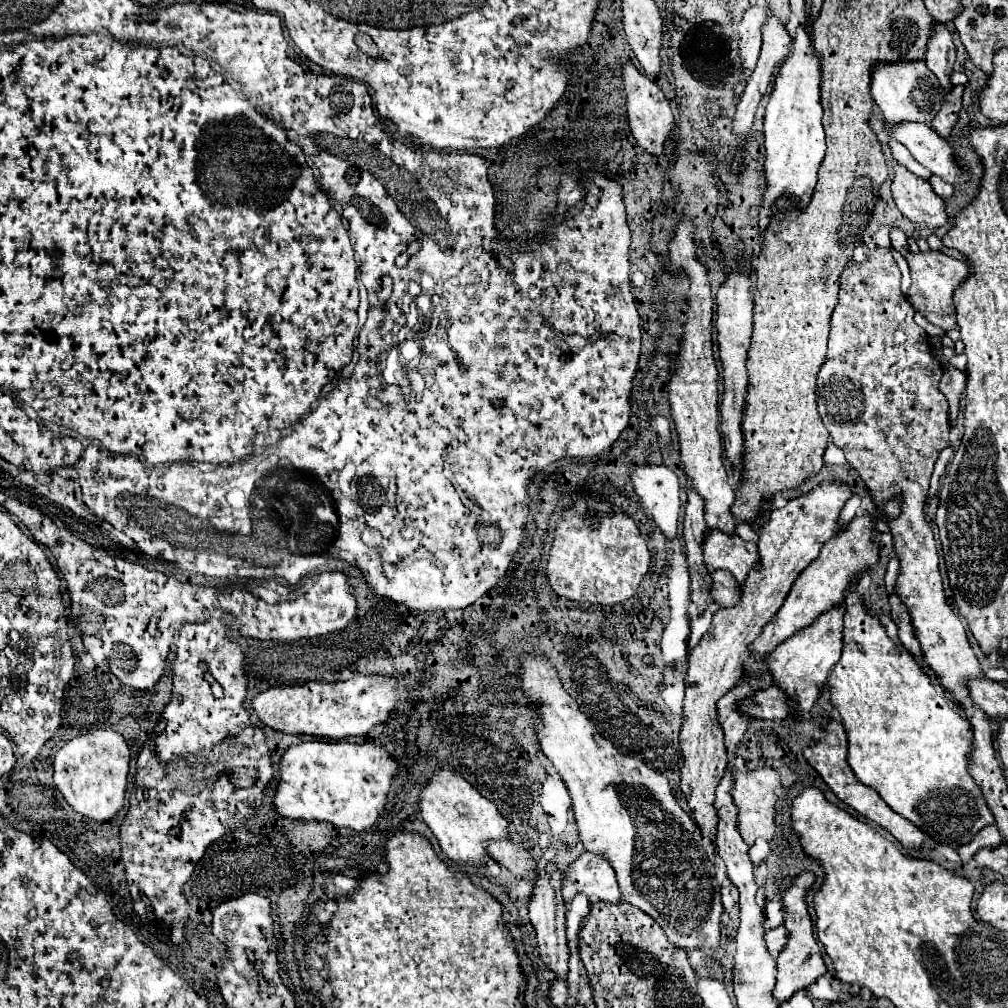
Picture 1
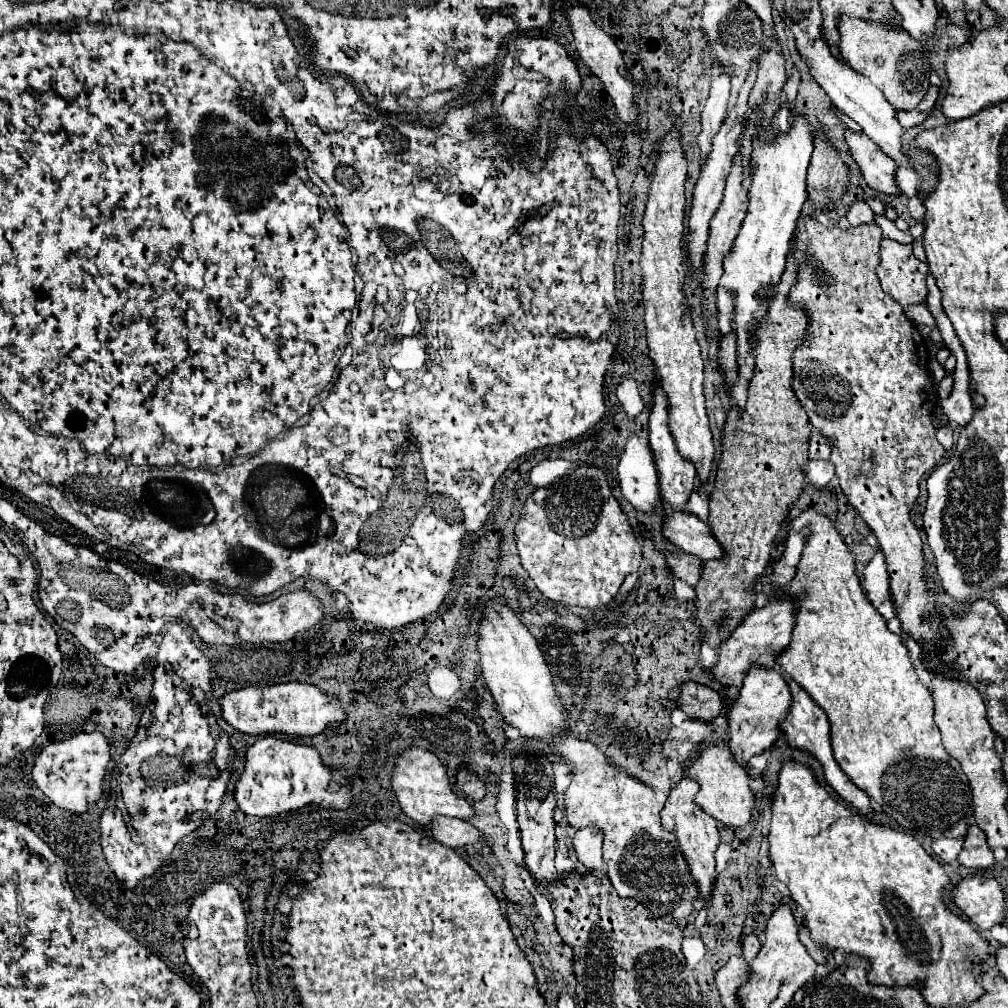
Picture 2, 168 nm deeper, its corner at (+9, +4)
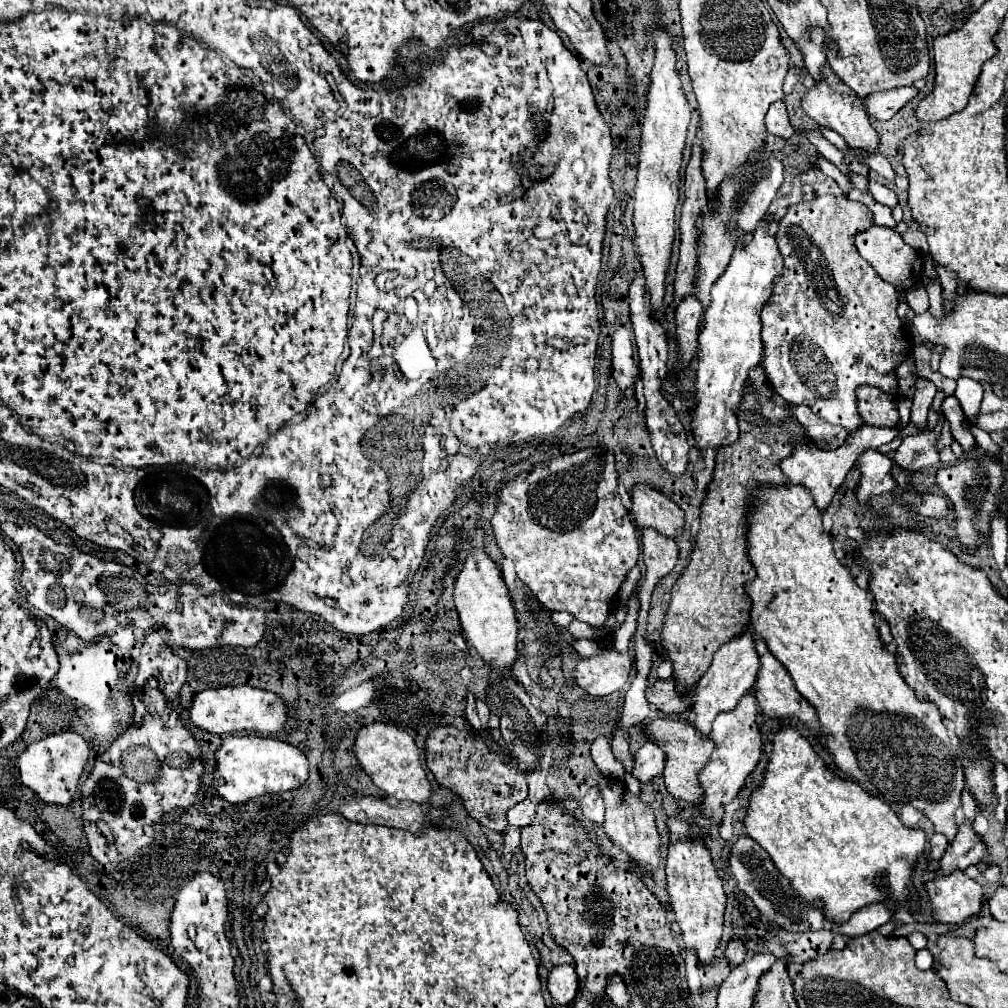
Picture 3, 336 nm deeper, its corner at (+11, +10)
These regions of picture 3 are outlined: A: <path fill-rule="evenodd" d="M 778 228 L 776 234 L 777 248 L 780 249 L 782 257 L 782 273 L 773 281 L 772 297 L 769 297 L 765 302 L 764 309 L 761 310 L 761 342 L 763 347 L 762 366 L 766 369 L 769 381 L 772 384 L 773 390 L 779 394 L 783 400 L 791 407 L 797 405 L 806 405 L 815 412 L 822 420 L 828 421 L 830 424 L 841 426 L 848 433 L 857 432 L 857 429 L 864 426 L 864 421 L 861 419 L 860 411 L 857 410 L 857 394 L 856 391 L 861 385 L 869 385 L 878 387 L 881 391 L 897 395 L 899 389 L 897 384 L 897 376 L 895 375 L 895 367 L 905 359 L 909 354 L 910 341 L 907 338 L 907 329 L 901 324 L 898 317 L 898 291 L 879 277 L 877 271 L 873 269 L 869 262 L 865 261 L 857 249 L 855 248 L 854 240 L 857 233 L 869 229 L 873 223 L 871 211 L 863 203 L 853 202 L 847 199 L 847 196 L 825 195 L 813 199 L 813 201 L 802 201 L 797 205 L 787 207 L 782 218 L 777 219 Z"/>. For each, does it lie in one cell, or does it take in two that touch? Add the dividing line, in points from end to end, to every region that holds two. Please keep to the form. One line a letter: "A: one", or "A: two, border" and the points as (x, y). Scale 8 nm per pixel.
A: one

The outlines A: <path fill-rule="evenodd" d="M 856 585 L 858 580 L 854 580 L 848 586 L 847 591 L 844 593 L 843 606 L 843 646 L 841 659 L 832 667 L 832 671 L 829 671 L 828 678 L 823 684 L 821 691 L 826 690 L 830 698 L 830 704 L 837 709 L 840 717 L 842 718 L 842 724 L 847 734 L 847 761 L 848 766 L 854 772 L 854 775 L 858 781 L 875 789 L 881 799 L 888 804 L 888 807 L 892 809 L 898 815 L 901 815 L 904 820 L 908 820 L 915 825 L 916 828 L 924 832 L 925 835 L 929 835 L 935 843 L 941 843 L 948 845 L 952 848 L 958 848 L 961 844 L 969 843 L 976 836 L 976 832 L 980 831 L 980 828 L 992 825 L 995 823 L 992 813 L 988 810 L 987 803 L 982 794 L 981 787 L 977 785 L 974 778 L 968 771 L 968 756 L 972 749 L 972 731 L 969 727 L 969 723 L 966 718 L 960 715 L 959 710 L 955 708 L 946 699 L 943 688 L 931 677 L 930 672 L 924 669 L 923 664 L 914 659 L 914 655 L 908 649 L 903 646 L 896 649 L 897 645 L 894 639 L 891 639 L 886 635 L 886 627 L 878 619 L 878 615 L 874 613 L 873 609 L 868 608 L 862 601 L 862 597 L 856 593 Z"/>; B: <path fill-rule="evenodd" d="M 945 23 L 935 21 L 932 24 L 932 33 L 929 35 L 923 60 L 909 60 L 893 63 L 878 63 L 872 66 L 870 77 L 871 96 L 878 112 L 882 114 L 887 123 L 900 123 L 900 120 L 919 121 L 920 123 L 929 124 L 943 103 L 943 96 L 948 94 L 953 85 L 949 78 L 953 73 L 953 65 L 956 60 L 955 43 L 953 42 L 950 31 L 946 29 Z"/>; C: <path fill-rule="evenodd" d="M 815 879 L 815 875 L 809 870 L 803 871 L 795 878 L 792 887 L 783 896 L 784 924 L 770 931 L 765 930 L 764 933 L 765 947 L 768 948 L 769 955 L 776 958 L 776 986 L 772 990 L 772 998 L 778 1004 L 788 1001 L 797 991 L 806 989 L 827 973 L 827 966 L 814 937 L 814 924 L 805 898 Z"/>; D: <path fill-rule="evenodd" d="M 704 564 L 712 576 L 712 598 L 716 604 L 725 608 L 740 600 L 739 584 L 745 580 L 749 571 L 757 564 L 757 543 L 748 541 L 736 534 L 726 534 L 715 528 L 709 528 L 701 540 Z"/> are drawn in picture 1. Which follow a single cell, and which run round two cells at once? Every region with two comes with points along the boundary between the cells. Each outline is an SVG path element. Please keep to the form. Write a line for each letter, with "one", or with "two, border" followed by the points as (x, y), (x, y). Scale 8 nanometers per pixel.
A: one
B: two, border (923, 59), (927, 68), (936, 77), (944, 94)
C: two, border (783, 925), (786, 939), (776, 958)
D: two, border (708, 569), (710, 567), (726, 569), (738, 584)

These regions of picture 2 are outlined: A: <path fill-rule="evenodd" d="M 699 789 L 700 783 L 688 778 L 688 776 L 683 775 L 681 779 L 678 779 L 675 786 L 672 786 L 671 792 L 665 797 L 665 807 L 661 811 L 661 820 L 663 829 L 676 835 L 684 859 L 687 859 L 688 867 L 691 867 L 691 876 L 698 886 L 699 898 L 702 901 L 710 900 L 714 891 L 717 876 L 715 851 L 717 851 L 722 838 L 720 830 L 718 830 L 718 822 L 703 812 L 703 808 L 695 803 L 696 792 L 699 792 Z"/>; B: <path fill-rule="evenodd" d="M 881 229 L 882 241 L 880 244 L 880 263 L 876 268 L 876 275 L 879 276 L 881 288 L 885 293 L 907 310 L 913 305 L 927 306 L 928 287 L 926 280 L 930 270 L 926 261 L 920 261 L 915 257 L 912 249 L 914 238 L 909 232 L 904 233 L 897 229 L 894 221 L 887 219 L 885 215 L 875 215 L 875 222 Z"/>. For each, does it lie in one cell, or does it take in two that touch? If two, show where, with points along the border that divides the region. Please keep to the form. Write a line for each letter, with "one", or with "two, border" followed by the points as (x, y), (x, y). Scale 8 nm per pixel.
A: one
B: two, border (882, 238), (886, 237), (911, 244)

